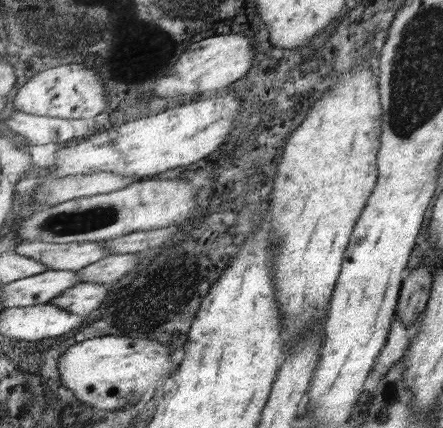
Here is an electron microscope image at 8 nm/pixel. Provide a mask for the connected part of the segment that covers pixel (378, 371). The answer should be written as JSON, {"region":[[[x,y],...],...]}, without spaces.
{"region":[[[395,328],[388,333],[386,344],[382,351],[378,353],[376,362],[370,371],[372,383],[378,382],[387,370],[395,363],[402,359],[409,346],[409,332],[401,328]]]}

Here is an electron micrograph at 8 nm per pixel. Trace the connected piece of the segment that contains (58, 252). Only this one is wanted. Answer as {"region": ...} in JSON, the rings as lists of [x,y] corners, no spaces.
{"region":[[[19,241],[15,249],[20,256],[45,264],[50,270],[80,270],[112,254],[104,242],[28,242]]]}

